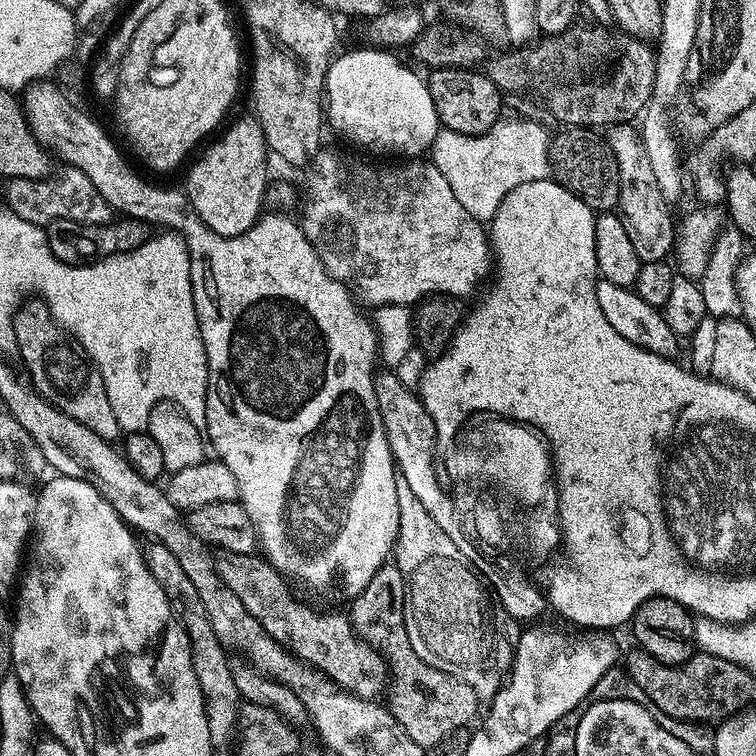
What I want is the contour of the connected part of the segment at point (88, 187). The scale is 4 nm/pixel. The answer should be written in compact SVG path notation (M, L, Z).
M68 166L62 176L43 180L10 180L7 181L7 207L18 218L31 224L46 226L55 220L69 220L79 224L111 224L114 220L112 207L94 190L94 182L82 174L82 170Z

